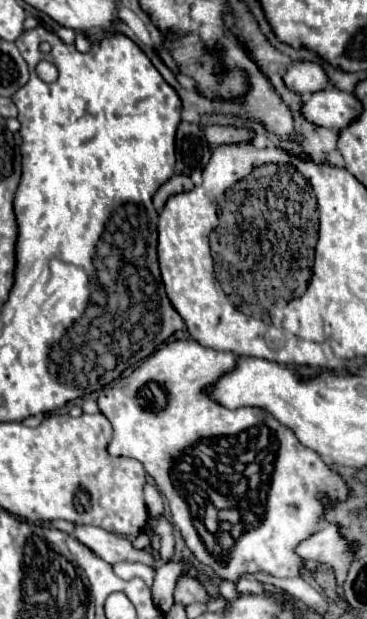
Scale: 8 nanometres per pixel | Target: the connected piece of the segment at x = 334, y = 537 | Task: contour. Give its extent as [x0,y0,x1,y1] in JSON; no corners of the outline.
[295,523,351,597]

